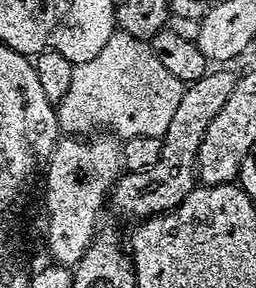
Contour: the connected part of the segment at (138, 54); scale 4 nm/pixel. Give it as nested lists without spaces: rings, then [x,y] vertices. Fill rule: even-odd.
[[[115,31],[97,57],[88,62],[74,66],[74,75],[70,80],[70,87],[56,105],[56,119],[59,122],[60,132],[66,136],[92,136],[102,129],[112,130],[119,139],[135,138],[146,140],[144,120],[150,120],[154,110],[170,108],[170,86],[184,86],[184,84],[167,70],[158,61],[151,45],[142,39],[122,31]]]

